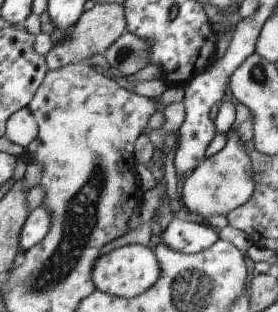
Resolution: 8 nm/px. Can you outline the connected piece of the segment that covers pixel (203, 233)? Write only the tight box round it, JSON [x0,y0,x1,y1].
[159,219,217,254]

